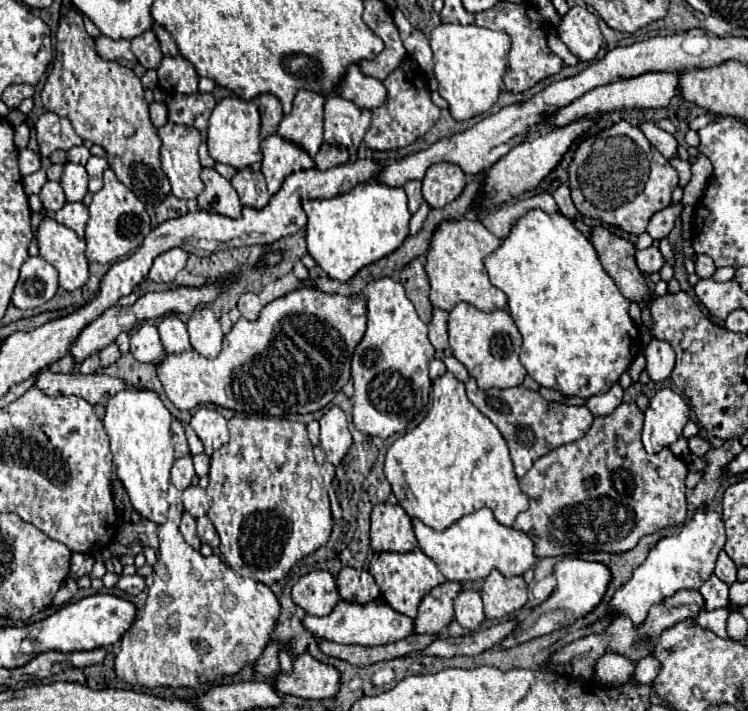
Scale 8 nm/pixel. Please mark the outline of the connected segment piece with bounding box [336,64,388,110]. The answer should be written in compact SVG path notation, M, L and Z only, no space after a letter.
M356 64L348 68L348 74L340 84L340 88L336 88L336 92L366 110L374 110L388 100L388 92L384 90L384 84L378 78L366 76Z

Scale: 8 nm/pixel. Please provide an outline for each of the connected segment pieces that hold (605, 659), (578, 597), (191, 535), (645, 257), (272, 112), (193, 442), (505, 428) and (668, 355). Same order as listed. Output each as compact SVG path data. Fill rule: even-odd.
M606 652L596 664L596 680L604 686L622 686L630 680L634 664L614 652Z
M564 558L562 562L556 564L554 574L558 576L558 586L552 592L552 596L518 624L518 628L500 644L502 648L512 648L512 646L518 646L532 638L538 638L538 636L544 636L544 634L550 634L554 630L574 624L578 618L586 616L602 602L602 598L608 590L608 584L612 580L612 572L606 564L590 562L590 560L582 560L582 558Z
M184 512L184 516L182 516L180 532L182 532L184 540L186 540L194 550L200 550L200 538L198 538L198 534L196 534L196 520L194 520L188 512Z
M650 246L646 250L636 252L636 264L644 274L652 274L652 272L660 272L660 268L664 266L664 258L656 246Z
M262 94L258 98L254 98L258 110L260 110L260 116L262 116L262 130L260 130L260 136L262 138L268 138L272 134L276 134L278 130L278 124L280 124L280 118L284 116L282 114L282 104L276 96L272 94Z
M186 424L186 436L188 436L188 444L190 444L190 452L192 452L192 456L202 454L202 452L204 452L204 446L202 446L200 438L196 438L196 432L192 430L190 424Z
M470 378L466 382L466 394L470 402L498 426L500 434L508 442L510 456L512 456L518 478L522 478L540 456L556 450L562 444L582 438L594 420L592 412L586 406L550 404L538 392L526 390L524 386L504 388L504 390L492 388L486 392L476 386L474 378Z
M652 338L652 342L644 348L646 356L646 372L652 382L664 382L674 368L674 350L668 342Z

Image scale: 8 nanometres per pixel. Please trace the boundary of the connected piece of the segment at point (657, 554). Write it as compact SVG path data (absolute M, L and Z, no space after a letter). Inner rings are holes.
M698 508L692 520L684 524L678 536L662 538L656 544L656 548L650 550L646 562L634 570L634 576L630 578L630 582L626 582L614 594L610 602L612 606L610 612L624 614L634 622L634 626L640 626L646 620L652 604L664 602L664 598L672 596L682 588L698 590L714 572L714 562L718 552L724 548L724 542L726 542L726 534L724 534L724 524L720 514L712 512L710 508L706 512Z

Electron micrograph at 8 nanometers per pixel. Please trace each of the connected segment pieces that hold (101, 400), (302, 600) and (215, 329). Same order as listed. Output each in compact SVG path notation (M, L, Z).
M42 370L36 376L34 386L42 390L46 396L72 394L84 398L90 404L102 404L102 406L106 406L110 396L128 388L128 384L122 378L114 378L106 374L84 376L84 374L62 374L50 370Z
M316 570L302 576L292 588L292 600L306 614L314 614L314 616L330 614L336 602L340 600L334 576L324 570Z
M204 306L192 312L188 320L188 334L192 348L204 358L216 358L222 350L224 332L214 316L214 312Z

